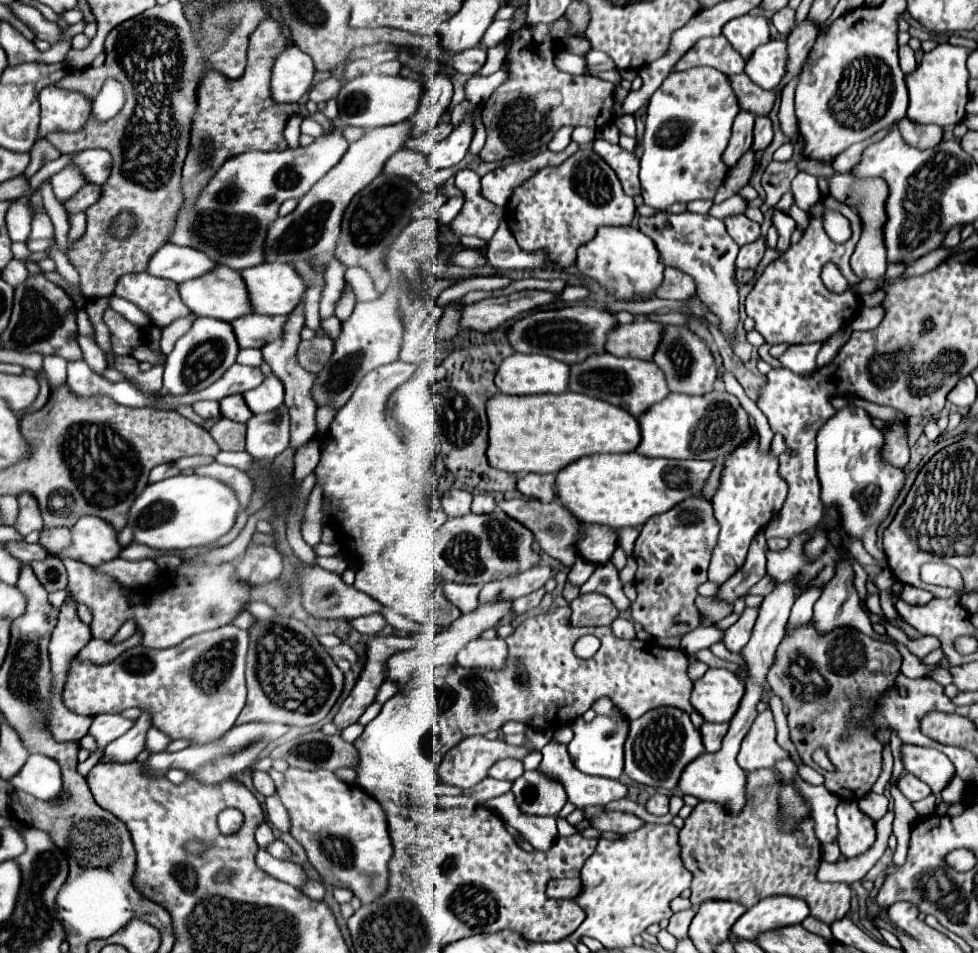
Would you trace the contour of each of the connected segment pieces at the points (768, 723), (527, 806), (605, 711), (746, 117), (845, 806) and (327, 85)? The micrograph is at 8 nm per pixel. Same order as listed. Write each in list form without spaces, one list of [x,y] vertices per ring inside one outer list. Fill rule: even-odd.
[[[771,709],[757,715],[739,751],[739,765],[749,773],[755,769],[775,769],[775,763],[791,759],[791,755],[775,741],[775,723]]]
[[[525,771],[519,779],[513,781],[515,799],[519,807],[529,815],[551,815],[555,817],[567,803],[563,785],[543,775],[541,771]]]
[[[602,697],[594,702],[591,709],[595,711],[597,715],[611,716],[613,714],[613,703],[607,697]]]
[[[741,111],[733,123],[733,135],[729,139],[729,145],[723,153],[723,163],[731,169],[737,165],[737,161],[751,149],[753,143],[753,123],[755,115]]]
[[[843,801],[837,805],[839,819],[839,837],[837,845],[841,855],[851,859],[863,855],[875,843],[875,825],[863,815],[855,801]]]
[[[325,79],[325,81],[321,81],[321,83],[317,83],[313,87],[313,91],[309,93],[309,99],[315,101],[315,103],[329,101],[329,99],[333,99],[339,93],[339,89],[341,89],[341,81],[337,81],[337,79]]]

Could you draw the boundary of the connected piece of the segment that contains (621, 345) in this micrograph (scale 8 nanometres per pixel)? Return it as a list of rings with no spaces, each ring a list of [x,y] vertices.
[[[639,319],[633,323],[619,323],[607,333],[605,351],[615,357],[651,359],[655,347],[659,345],[661,327],[661,323]]]

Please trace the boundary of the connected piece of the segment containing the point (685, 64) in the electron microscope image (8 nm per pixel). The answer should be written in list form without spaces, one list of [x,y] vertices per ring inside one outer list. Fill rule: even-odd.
[[[719,35],[719,37],[699,39],[687,51],[687,55],[683,55],[679,59],[679,63],[673,69],[685,71],[685,69],[699,67],[699,65],[715,67],[715,69],[723,71],[725,75],[737,75],[737,73],[743,73],[745,59],[731,47],[731,43],[723,35]]]

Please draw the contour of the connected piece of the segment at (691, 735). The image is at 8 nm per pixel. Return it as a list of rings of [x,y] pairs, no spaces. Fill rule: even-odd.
[[[659,707],[631,721],[631,735],[625,747],[625,773],[641,785],[671,791],[677,787],[683,769],[703,751],[701,733],[693,727],[687,713],[671,707]]]

